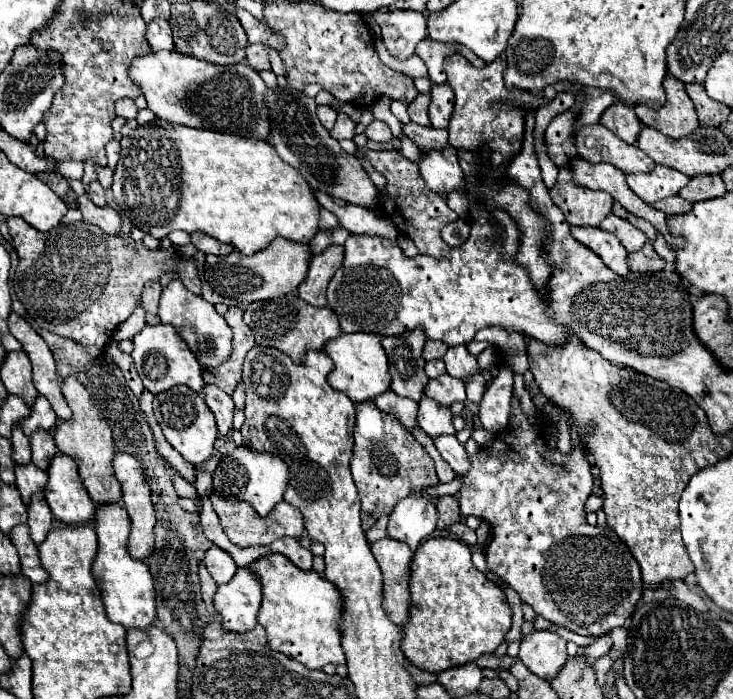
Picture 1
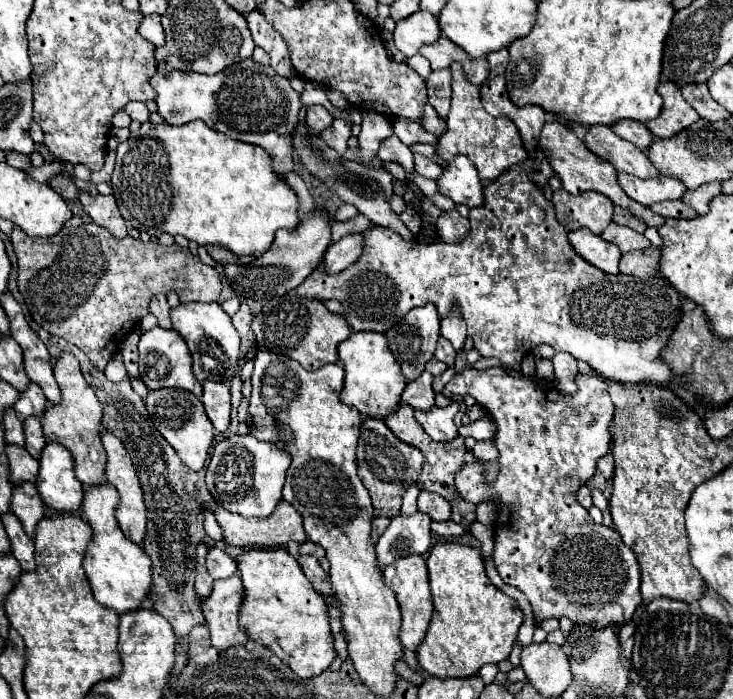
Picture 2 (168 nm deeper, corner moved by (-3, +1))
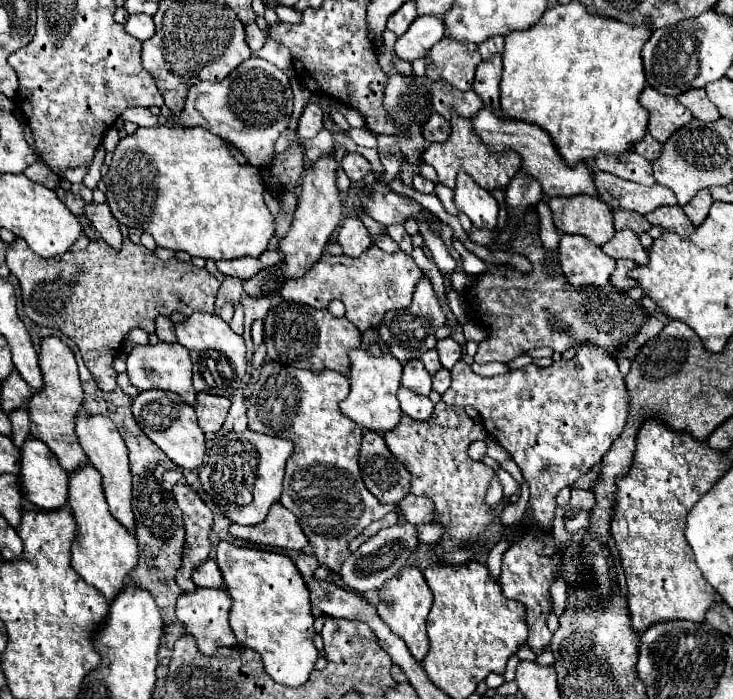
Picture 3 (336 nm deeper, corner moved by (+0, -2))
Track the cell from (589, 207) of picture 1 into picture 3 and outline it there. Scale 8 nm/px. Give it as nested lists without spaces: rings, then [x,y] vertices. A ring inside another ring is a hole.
[[[553,197],[549,207],[553,211],[553,223],[561,233],[583,235],[599,247],[607,243],[615,233],[611,209],[597,197]]]

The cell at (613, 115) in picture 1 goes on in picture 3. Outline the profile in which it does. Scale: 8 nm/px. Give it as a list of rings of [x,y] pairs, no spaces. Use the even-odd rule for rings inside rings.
[[[645,133],[645,137],[643,137],[639,143],[633,145],[633,151],[637,151],[637,153],[643,155],[643,157],[647,157],[649,161],[653,161],[653,159],[657,159],[659,153],[661,153],[661,143],[657,143],[649,133]]]

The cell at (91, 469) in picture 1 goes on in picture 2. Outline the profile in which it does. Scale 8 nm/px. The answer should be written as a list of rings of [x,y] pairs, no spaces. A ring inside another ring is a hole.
[[[68,352],[60,354],[54,364],[54,376],[62,390],[60,404],[52,404],[42,414],[42,432],[46,440],[60,442],[74,458],[74,472],[76,478],[84,486],[94,486],[106,482],[106,452],[100,442],[102,432],[102,404],[98,402],[94,390],[86,384],[76,358]]]

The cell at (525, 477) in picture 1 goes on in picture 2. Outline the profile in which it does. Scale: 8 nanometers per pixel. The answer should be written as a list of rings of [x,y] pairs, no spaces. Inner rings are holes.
[[[464,368],[448,382],[448,386],[444,386],[442,394],[446,398],[472,396],[488,410],[490,418],[498,426],[494,444],[500,450],[500,474],[496,482],[488,484],[482,472],[484,462],[476,462],[466,464],[456,474],[456,488],[460,496],[472,504],[486,500],[494,500],[498,504],[494,564],[502,580],[526,596],[534,612],[534,624],[540,624],[546,618],[567,617],[574,625],[604,628],[632,620],[638,604],[642,602],[642,598],[638,598],[640,566],[634,552],[622,542],[620,534],[614,528],[594,524],[588,510],[576,500],[576,490],[594,476],[598,458],[610,452],[610,424],[614,420],[614,404],[604,378],[596,374],[578,374],[576,384],[576,394],[564,396],[548,382],[514,378],[502,368]]]

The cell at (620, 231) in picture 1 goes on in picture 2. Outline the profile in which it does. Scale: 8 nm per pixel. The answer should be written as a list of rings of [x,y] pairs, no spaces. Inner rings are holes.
[[[614,222],[608,224],[608,228],[602,232],[602,238],[606,242],[616,244],[622,254],[632,252],[632,250],[642,250],[642,248],[650,246],[650,240],[644,234],[638,234],[632,228],[620,226],[620,224],[614,224]]]

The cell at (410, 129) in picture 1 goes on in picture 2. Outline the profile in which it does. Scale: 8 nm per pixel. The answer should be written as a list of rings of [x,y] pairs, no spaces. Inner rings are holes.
[[[420,154],[414,156],[414,164],[416,164],[416,174],[420,174],[424,178],[434,180],[434,178],[438,178],[442,174],[442,168],[436,162],[432,162],[432,160],[428,160],[428,158],[420,156]]]

